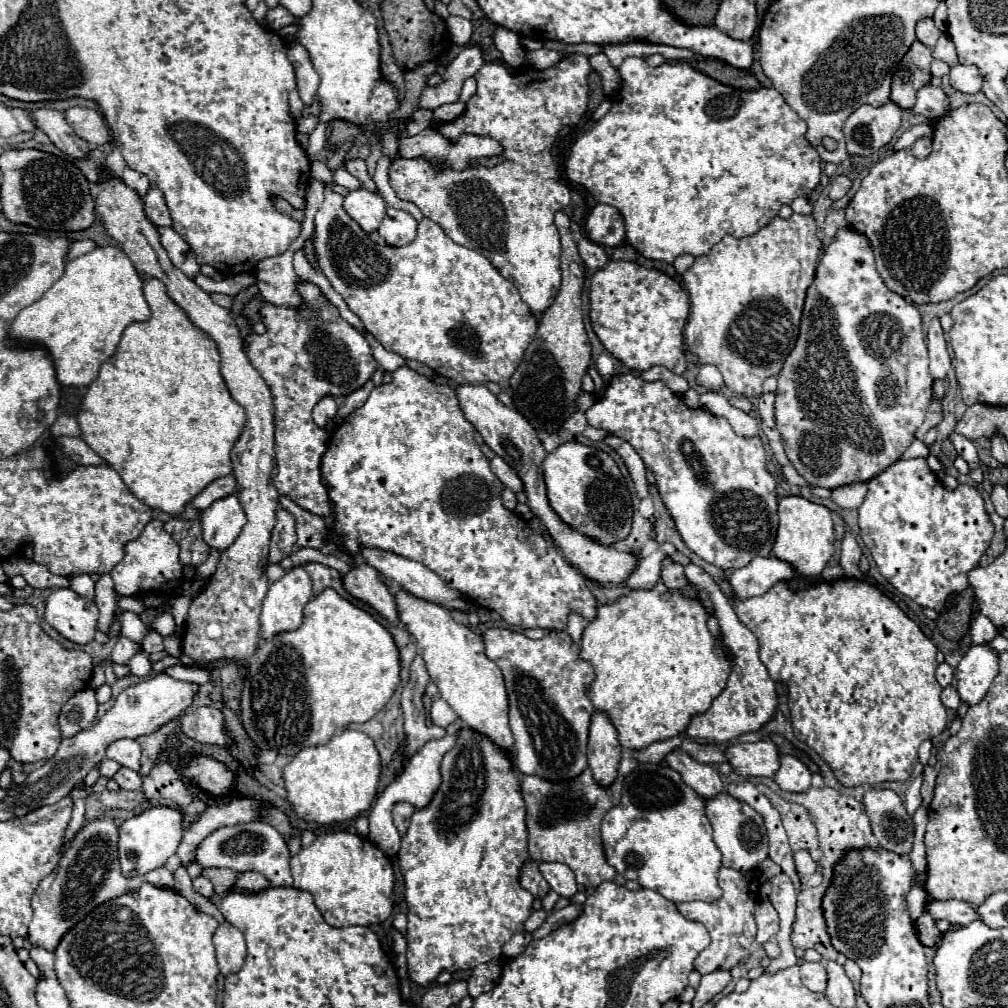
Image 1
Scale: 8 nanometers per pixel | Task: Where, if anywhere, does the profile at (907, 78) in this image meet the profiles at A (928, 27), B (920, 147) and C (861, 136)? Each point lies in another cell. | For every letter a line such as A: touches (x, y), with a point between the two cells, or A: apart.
A: touches (924, 43)
B: apart
C: touches (899, 105)

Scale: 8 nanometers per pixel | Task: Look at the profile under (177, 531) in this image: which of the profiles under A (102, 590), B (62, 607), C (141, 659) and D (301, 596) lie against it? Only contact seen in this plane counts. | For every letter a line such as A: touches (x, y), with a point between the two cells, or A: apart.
A: apart
B: apart
C: apart
D: apart

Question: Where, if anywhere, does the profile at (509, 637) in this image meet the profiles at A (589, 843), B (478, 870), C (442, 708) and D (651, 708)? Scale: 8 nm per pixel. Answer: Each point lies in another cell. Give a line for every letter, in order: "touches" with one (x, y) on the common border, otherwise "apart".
A: touches (552, 779)
B: touches (515, 763)
C: apart
D: touches (593, 671)

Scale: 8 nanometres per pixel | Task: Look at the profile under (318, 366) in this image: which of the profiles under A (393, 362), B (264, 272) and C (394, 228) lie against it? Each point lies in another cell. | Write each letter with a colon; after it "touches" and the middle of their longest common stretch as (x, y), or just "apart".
A: touches (371, 350)
B: touches (288, 305)
C: apart

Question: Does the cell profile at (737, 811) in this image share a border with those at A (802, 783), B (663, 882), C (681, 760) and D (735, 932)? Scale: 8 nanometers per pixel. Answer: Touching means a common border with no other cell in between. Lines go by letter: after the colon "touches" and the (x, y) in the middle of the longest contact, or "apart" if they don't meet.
A: apart
B: touches (712, 830)
C: touches (713, 795)
D: touches (738, 869)

